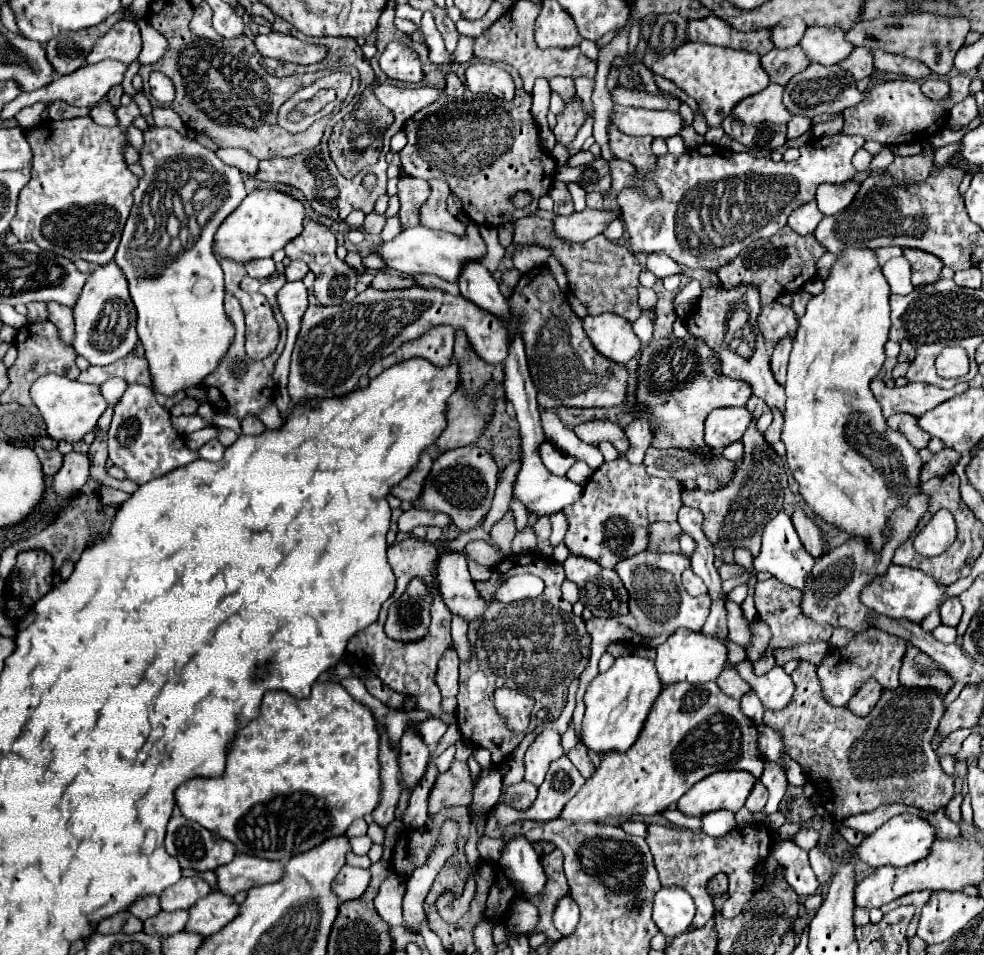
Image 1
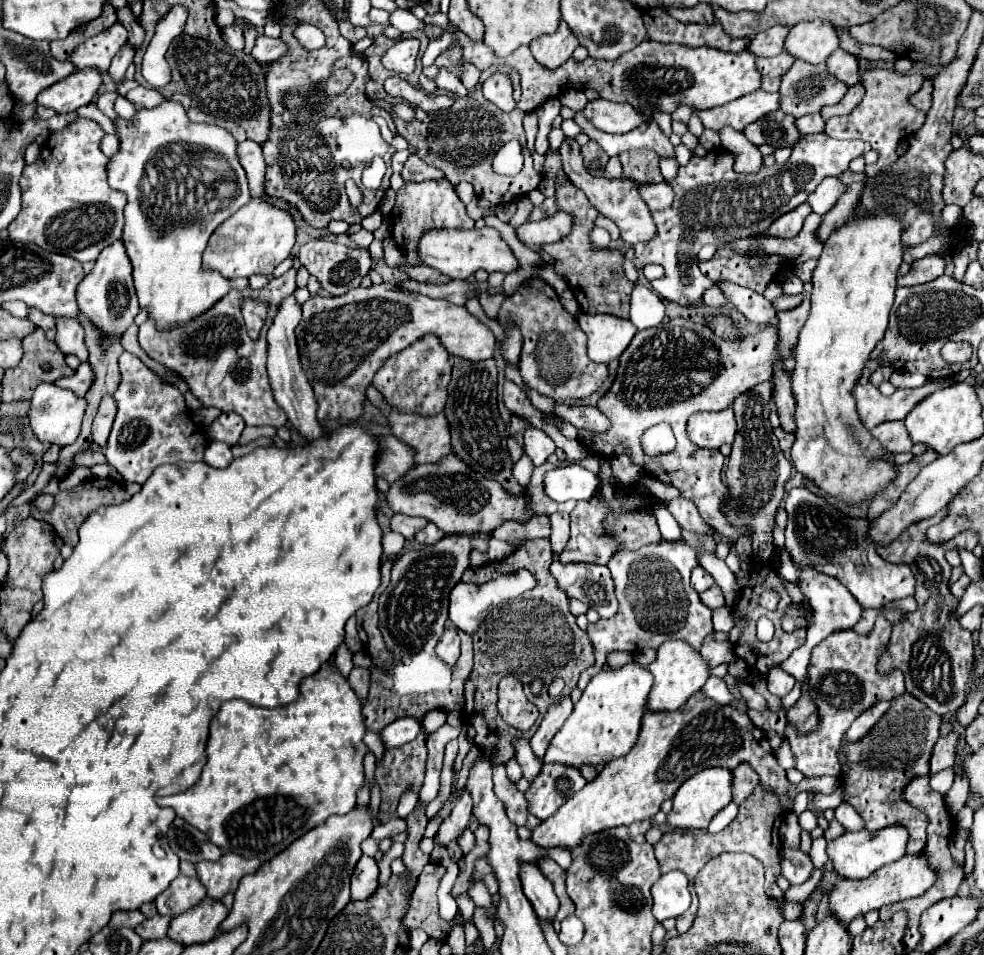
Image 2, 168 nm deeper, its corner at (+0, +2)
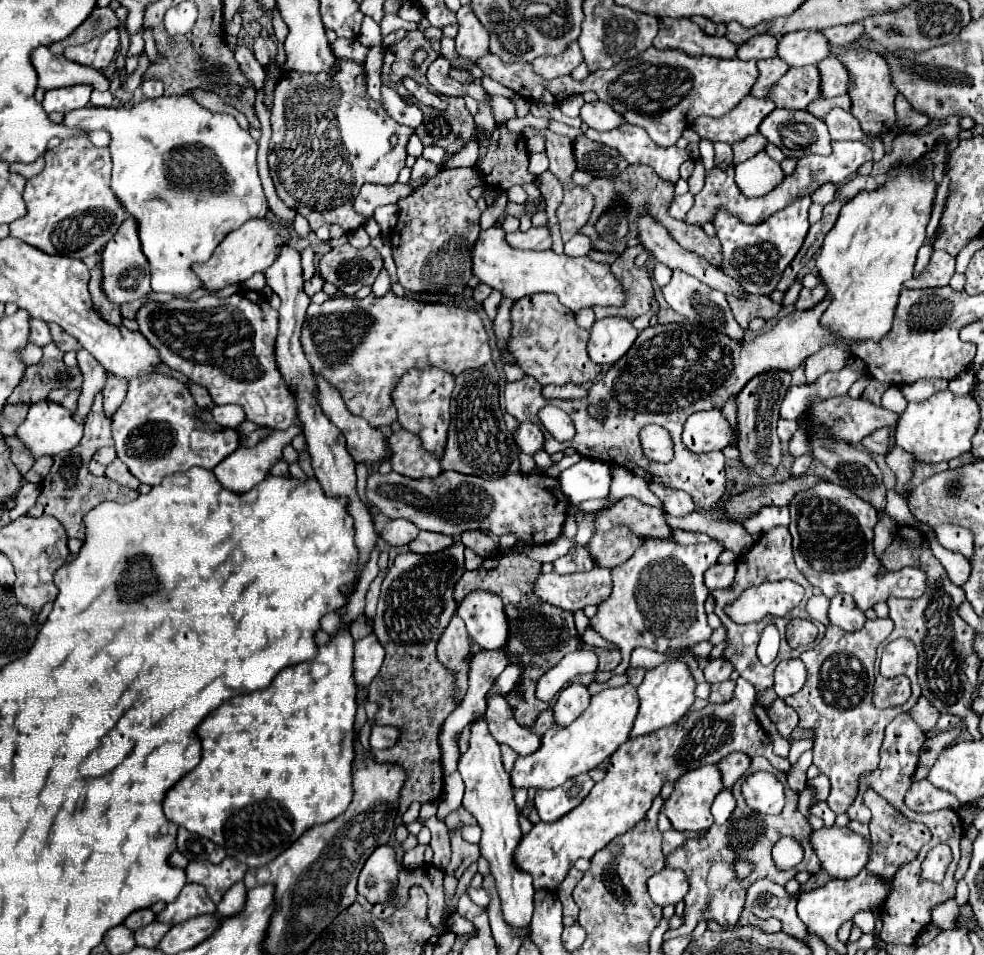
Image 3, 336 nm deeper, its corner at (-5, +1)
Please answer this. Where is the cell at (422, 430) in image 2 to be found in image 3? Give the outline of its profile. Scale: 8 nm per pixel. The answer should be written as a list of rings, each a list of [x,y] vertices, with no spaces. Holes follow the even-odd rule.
[[[401,427],[389,437],[389,445],[393,471],[413,479],[437,477],[441,473],[439,457],[433,457],[433,453],[425,453],[425,449],[421,449],[421,439],[415,433],[409,433]]]

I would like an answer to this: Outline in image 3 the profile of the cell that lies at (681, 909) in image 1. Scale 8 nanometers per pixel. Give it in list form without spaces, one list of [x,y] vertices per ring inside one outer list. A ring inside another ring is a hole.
[[[661,869],[647,881],[647,887],[653,903],[665,907],[677,905],[679,901],[685,899],[689,891],[689,881],[685,873],[681,873],[681,869]]]

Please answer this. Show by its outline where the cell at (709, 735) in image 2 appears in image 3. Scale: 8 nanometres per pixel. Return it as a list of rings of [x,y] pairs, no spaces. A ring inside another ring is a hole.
[[[739,677],[739,687],[735,689],[735,695],[729,703],[709,703],[699,711],[687,713],[685,719],[675,725],[657,729],[657,733],[649,733],[649,737],[637,737],[623,743],[619,751],[609,759],[605,779],[595,783],[589,797],[585,797],[585,801],[581,801],[581,805],[573,809],[573,813],[567,813],[565,817],[561,817],[561,821],[555,823],[539,821],[527,835],[523,835],[515,851],[515,861],[523,871],[531,873],[535,889],[545,887],[549,891],[555,891],[579,857],[591,859],[593,853],[603,849],[611,839],[633,829],[645,817],[665,781],[675,783],[679,777],[683,777],[683,773],[689,773],[691,769],[717,765],[721,757],[743,751],[749,757],[763,755],[775,769],[789,773],[791,763],[783,757],[773,755],[773,743],[769,735],[761,733],[763,727],[757,725],[753,701],[755,689],[743,683],[743,679]]]

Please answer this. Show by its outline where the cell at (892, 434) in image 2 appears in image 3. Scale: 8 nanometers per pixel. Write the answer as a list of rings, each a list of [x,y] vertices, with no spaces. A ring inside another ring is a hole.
[[[889,427],[877,429],[877,433],[871,433],[869,437],[863,439],[863,445],[865,445],[867,451],[871,451],[871,453],[875,453],[875,455],[887,455],[889,435],[891,435],[891,429],[889,429]]]

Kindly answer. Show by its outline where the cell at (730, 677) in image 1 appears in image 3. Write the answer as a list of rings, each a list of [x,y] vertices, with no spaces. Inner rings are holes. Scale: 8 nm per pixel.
[[[777,699],[775,703],[771,703],[765,711],[767,711],[767,717],[775,723],[777,731],[779,731],[785,739],[791,739],[791,731],[793,731],[795,725],[797,725],[797,713],[795,713],[789,705],[785,705],[783,699]]]

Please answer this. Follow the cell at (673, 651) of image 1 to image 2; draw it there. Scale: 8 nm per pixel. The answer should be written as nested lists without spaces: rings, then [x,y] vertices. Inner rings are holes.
[[[670,640],[668,644],[662,644],[658,648],[656,660],[652,664],[648,664],[646,670],[654,676],[654,684],[652,684],[652,690],[646,700],[648,712],[676,712],[676,710],[680,710],[686,704],[686,700],[704,686],[704,682],[710,676],[708,666],[702,660],[702,654],[692,652],[692,648],[688,648],[688,644],[684,644],[682,640]]]

